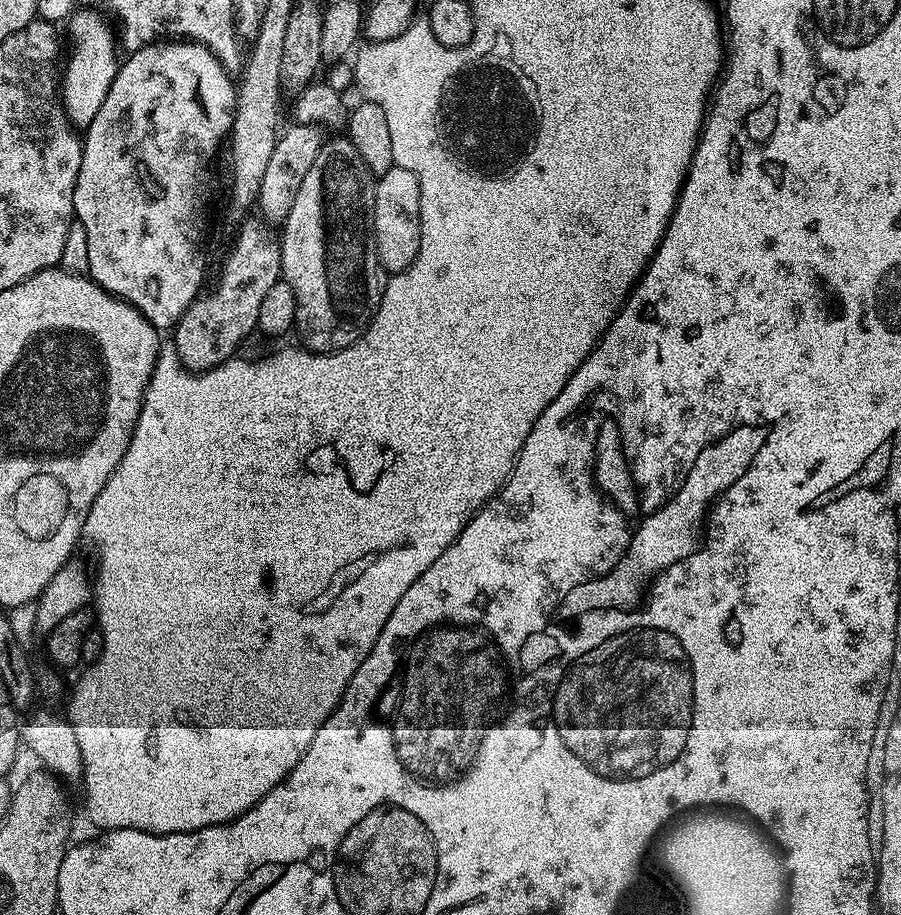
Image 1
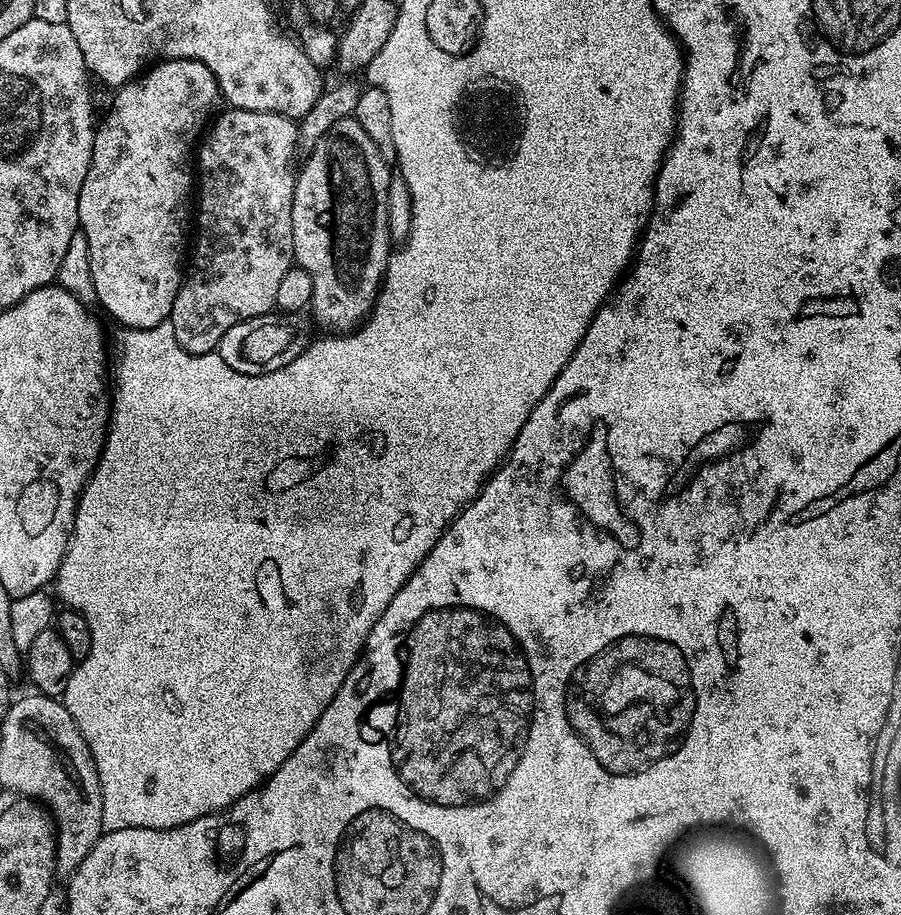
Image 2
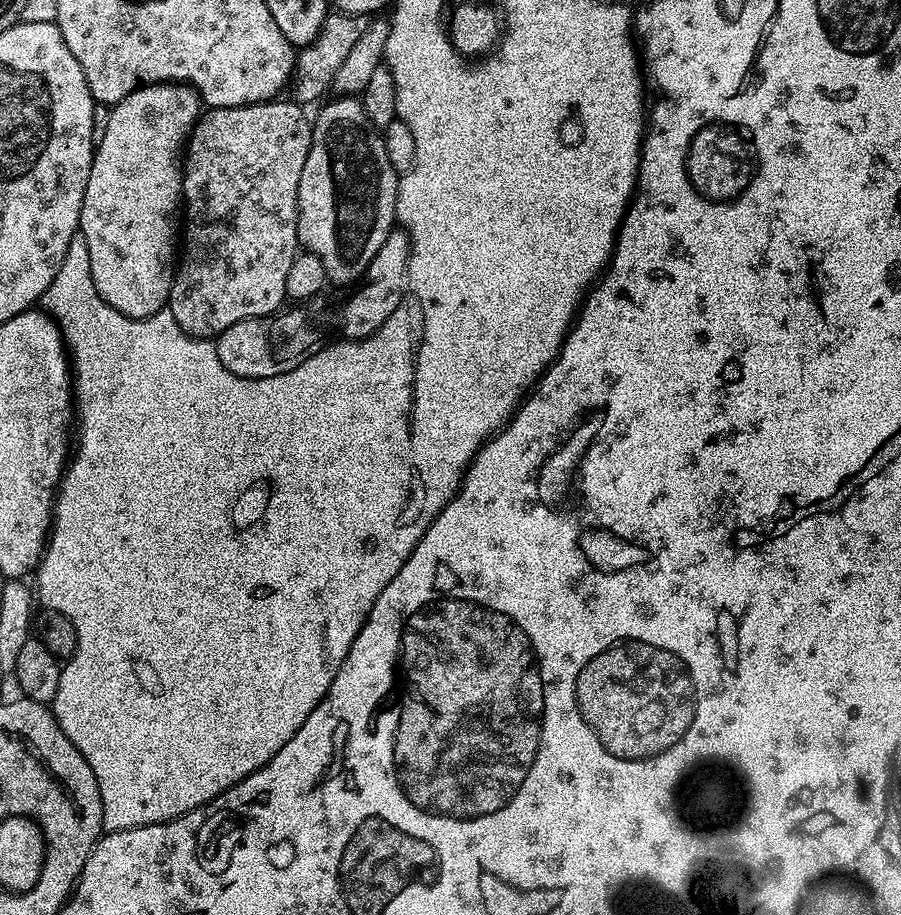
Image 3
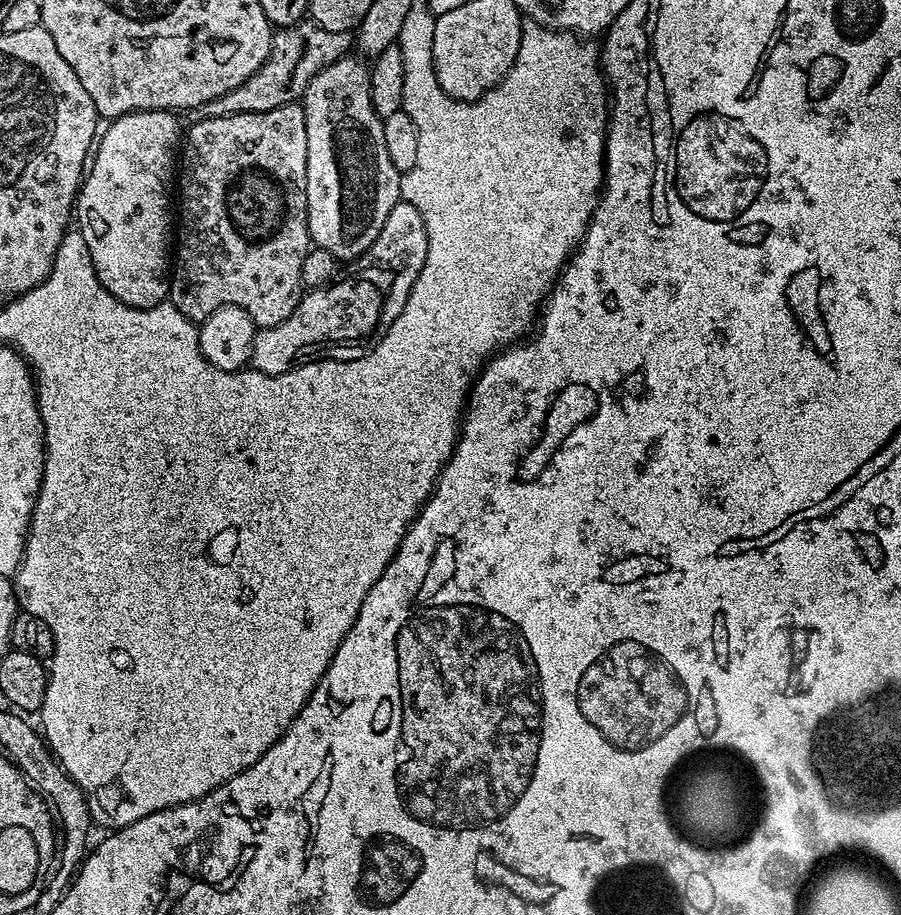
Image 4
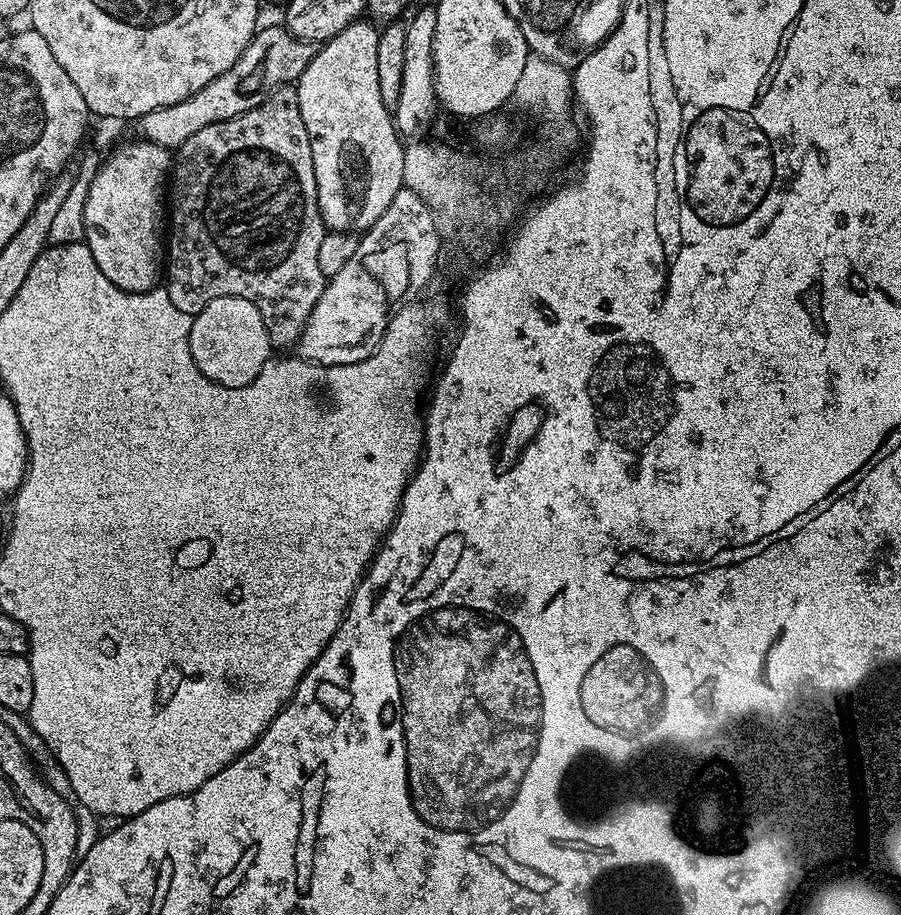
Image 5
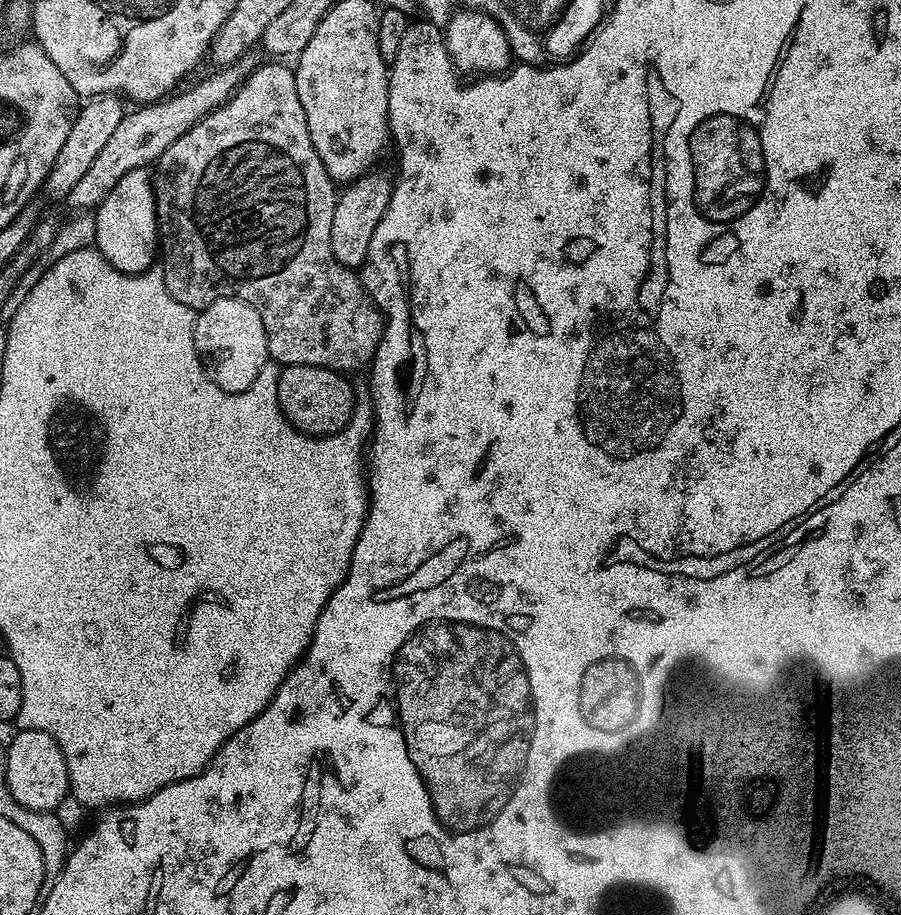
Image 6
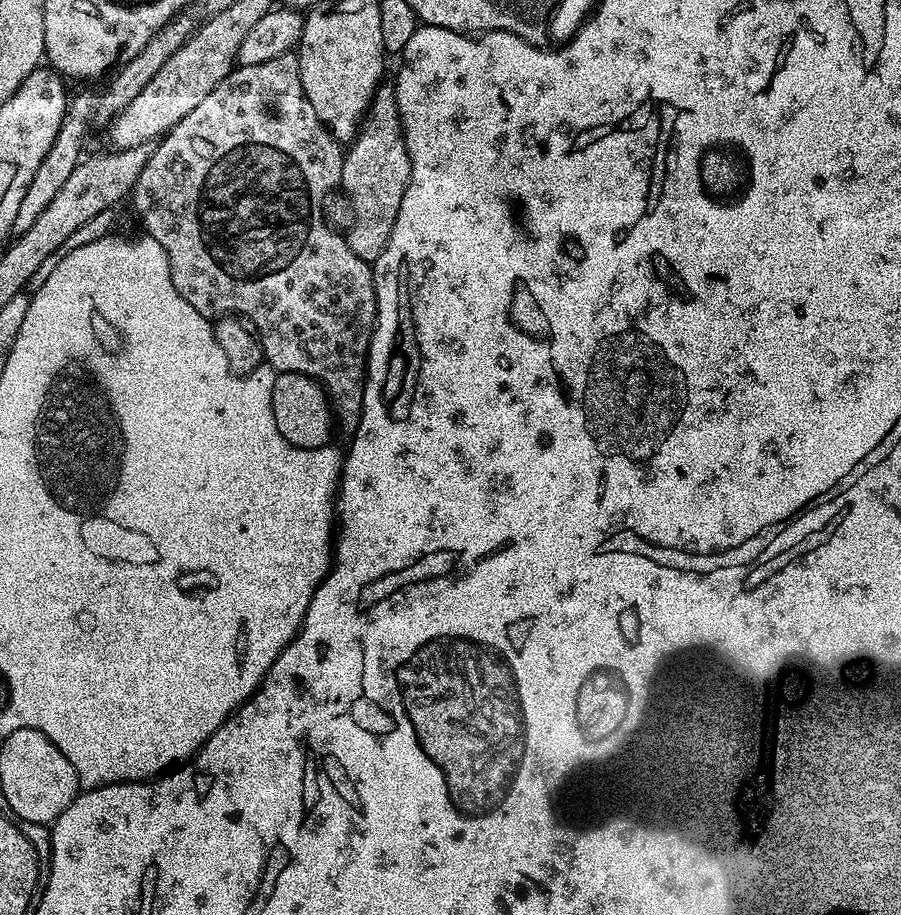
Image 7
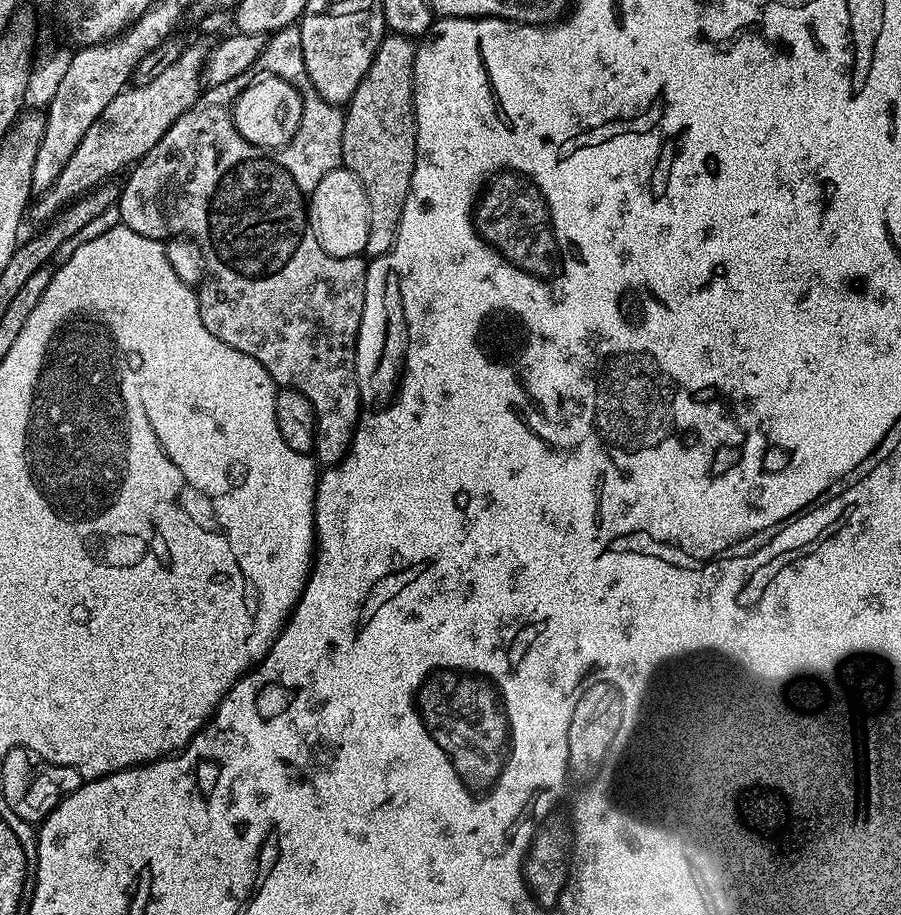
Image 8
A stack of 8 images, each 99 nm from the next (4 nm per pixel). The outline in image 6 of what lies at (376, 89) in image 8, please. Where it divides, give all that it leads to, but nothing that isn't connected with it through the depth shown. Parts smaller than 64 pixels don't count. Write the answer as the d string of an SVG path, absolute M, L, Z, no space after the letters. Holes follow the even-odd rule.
M373 170L353 180L337 195L334 222L330 226L330 248L342 266L353 270L365 267L370 240L374 238L374 230L378 230L378 222L382 222L382 214L386 214L393 187L391 179L388 181L380 170Z

